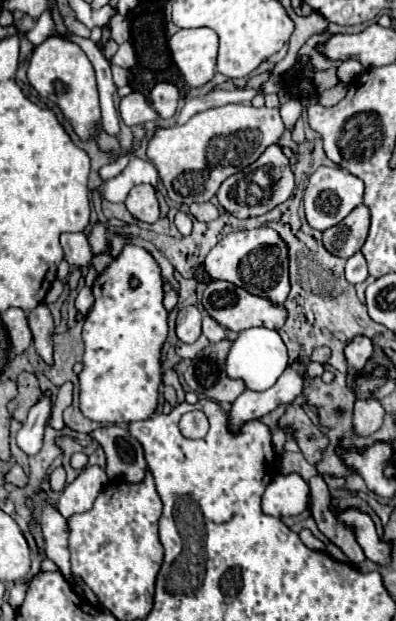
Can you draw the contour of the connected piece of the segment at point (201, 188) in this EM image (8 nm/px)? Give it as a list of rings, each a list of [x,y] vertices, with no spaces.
[[[224,105],[216,109],[208,109],[202,113],[196,113],[188,123],[184,125],[172,125],[172,127],[156,127],[154,135],[148,139],[148,159],[156,165],[158,175],[168,191],[168,197],[180,205],[190,205],[196,201],[210,201],[222,181],[250,163],[254,163],[266,147],[278,143],[278,139],[284,133],[284,123],[280,119],[278,109],[268,107],[252,107],[252,105]]]

